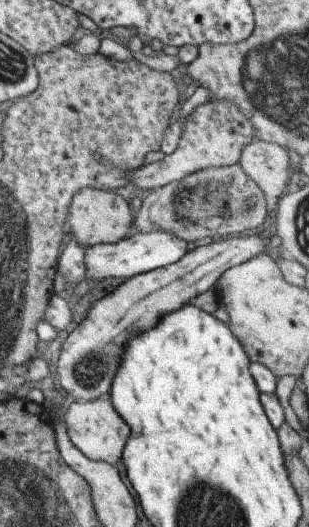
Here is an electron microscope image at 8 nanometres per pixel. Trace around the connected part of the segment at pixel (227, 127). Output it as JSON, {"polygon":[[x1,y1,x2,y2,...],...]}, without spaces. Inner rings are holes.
{"polygon":[[208,100,198,104,182,120,183,131,178,138,177,148,163,159,133,169,127,178,142,190,157,190,181,177,193,174,207,167,229,166,239,161,245,145,256,140,250,120,230,100]]}

